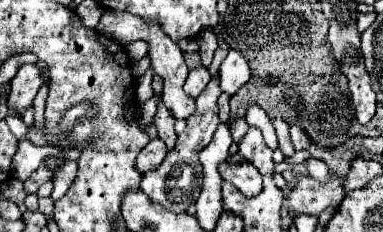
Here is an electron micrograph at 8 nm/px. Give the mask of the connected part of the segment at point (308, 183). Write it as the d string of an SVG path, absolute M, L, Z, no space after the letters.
M331 174L329 182L315 182L311 176L299 176L297 184L289 192L289 206L297 214L319 216L329 204L339 206L343 200L343 182L337 174Z

